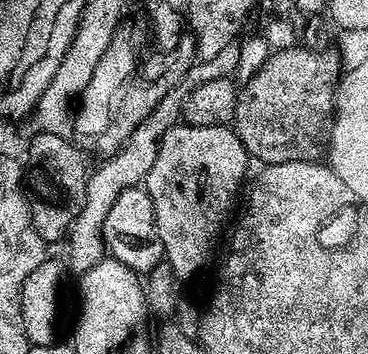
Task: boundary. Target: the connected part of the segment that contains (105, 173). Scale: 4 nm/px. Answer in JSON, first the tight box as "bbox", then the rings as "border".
{"bbox":[66,45,239,273],"border":[[[229,45],[226,49],[222,49],[222,53],[218,53],[218,57],[193,62],[192,68],[184,74],[182,81],[178,81],[178,85],[174,85],[174,89],[170,89],[170,93],[166,93],[166,97],[162,97],[158,105],[154,105],[154,113],[150,113],[150,117],[146,117],[146,121],[142,121],[142,125],[138,125],[138,129],[130,133],[124,146],[107,156],[103,160],[104,164],[97,171],[93,170],[89,174],[84,201],[73,214],[72,224],[69,225],[66,236],[66,244],[68,243],[66,267],[69,272],[83,273],[94,269],[94,265],[98,265],[98,261],[106,257],[104,246],[106,213],[110,213],[110,208],[118,199],[118,193],[131,187],[141,186],[142,181],[147,180],[150,169],[154,165],[154,157],[158,157],[162,137],[171,127],[181,122],[188,94],[206,81],[218,81],[235,76],[239,65],[239,51],[239,46]]]}

